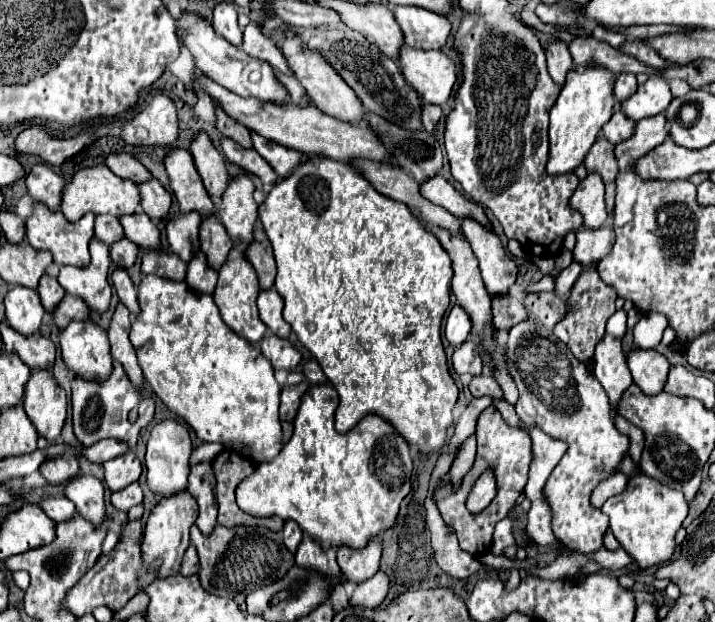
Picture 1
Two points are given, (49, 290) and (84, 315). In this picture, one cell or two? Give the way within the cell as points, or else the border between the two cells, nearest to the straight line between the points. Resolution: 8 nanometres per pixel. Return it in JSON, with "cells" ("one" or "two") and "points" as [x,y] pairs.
{"cells":"two","points":[[52,315],[55,312],[57,312],[59,304],[61,304],[62,299],[64,299],[64,297],[67,294]]}

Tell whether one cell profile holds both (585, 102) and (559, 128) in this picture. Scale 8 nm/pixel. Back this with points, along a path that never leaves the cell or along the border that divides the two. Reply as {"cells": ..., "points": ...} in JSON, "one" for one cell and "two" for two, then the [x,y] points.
{"cells":"one","points":[[566,113]]}

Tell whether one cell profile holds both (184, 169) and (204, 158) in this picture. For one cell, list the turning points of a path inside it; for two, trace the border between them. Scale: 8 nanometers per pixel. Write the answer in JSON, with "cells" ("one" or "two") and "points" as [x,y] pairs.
{"cells":"two","points":[[190,150],[196,169],[198,170],[198,173],[202,176],[204,187],[206,188],[208,195],[211,197]]}

